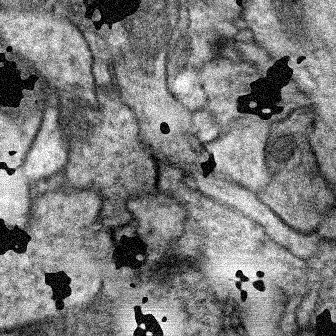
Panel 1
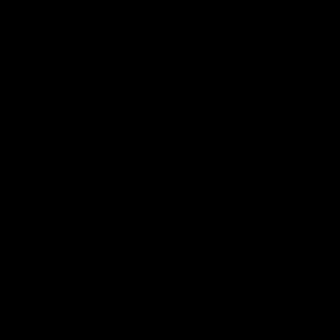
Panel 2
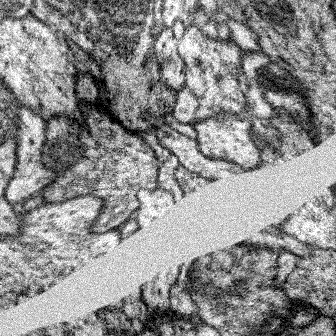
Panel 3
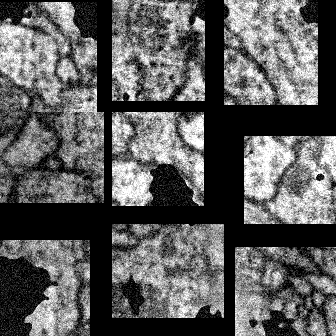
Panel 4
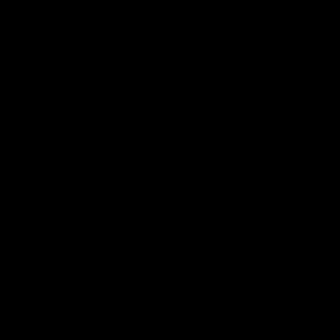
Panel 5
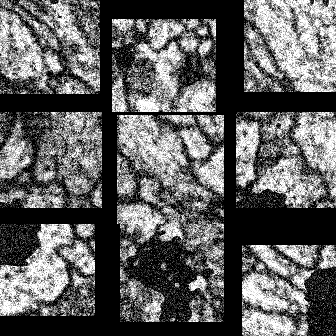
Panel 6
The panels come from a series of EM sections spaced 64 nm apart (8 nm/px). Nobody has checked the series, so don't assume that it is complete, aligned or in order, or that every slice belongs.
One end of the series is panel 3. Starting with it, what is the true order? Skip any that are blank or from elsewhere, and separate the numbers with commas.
3, 1, 6, 4

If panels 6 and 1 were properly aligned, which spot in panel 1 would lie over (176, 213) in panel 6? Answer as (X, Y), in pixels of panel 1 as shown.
(197, 201)

